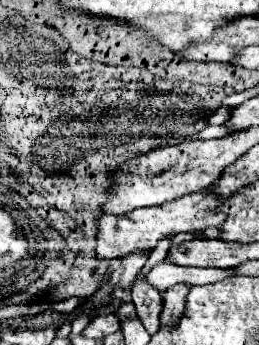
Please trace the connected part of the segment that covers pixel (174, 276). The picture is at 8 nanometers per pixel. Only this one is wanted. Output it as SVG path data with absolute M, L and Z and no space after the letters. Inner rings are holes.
M159 263L147 273L147 281L165 293L177 283L189 285L207 285L221 279L231 279L235 269L199 269L199 267L177 267L173 263Z

